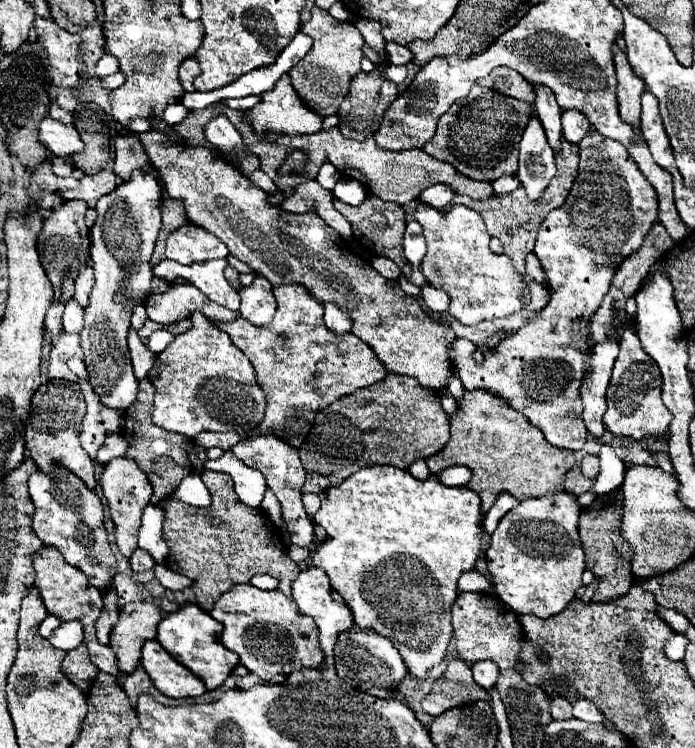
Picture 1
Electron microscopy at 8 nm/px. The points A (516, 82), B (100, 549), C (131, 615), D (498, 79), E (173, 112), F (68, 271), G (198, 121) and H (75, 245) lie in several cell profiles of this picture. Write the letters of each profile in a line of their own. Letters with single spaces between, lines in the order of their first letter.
A D
B
C
E
F H
G

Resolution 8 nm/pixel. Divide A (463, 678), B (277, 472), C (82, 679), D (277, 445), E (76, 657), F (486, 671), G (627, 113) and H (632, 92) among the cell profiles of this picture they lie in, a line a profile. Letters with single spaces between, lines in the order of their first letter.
A
B D
C E
F
G H

